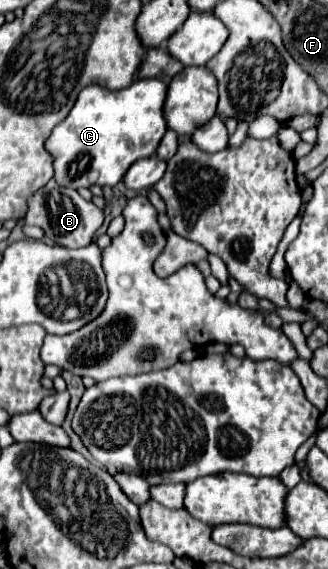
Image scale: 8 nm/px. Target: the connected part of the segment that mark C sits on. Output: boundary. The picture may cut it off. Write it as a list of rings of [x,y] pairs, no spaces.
[[[136,80],[132,86],[116,92],[98,84],[86,86],[68,118],[46,140],[46,148],[54,154],[56,182],[74,190],[80,186],[90,188],[92,184],[116,186],[136,160],[156,152],[168,130],[162,116],[164,100],[166,84],[162,80]]]

